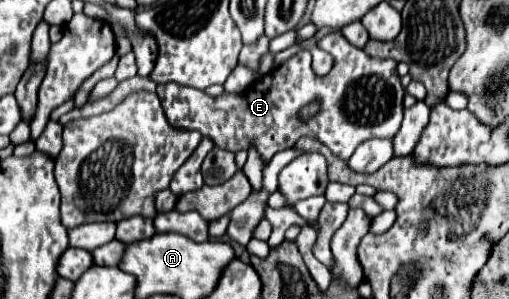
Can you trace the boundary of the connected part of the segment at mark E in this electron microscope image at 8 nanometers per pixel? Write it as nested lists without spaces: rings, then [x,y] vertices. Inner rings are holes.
[[[341,32],[323,36],[317,40],[317,46],[335,58],[335,66],[327,76],[317,76],[311,68],[311,52],[299,50],[239,94],[223,92],[213,98],[203,90],[177,86],[175,82],[159,84],[157,94],[165,118],[173,128],[201,132],[211,138],[217,148],[239,152],[253,146],[261,154],[263,164],[267,164],[273,154],[293,148],[301,136],[317,138],[343,160],[349,160],[353,150],[369,138],[393,138],[403,120],[405,96],[397,62],[365,54],[365,50],[349,44]],[[311,102],[319,102],[319,112],[309,120],[301,120],[299,110]]]

